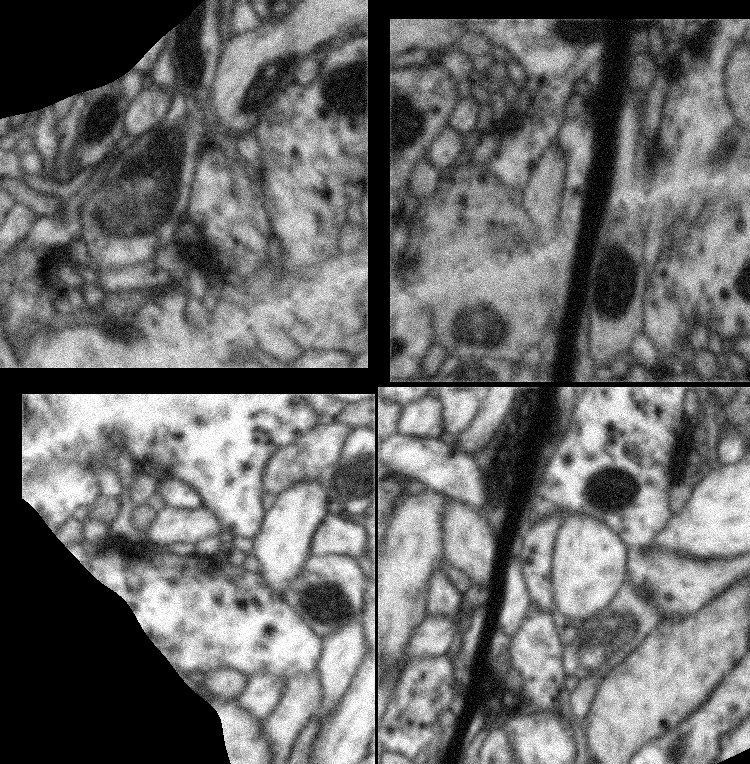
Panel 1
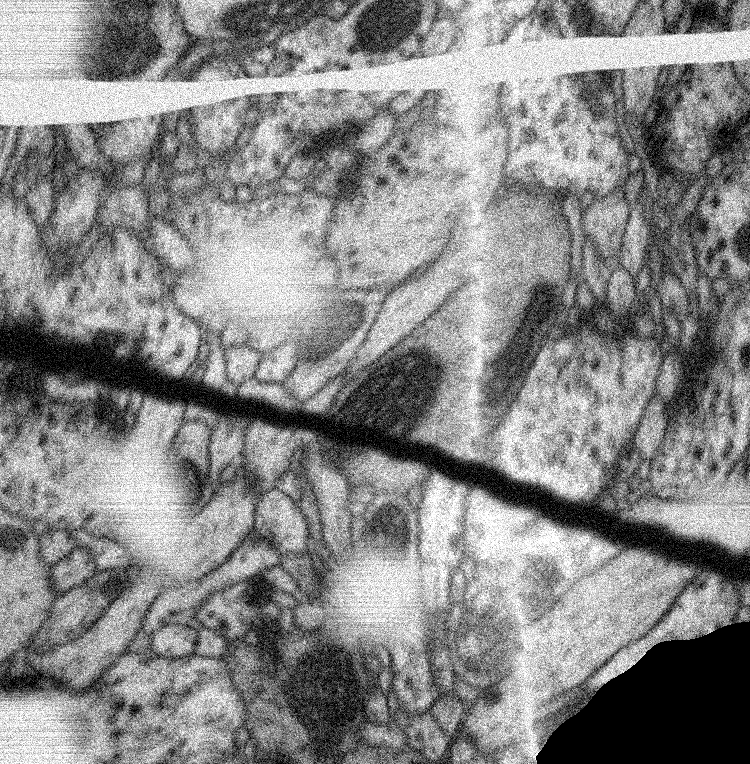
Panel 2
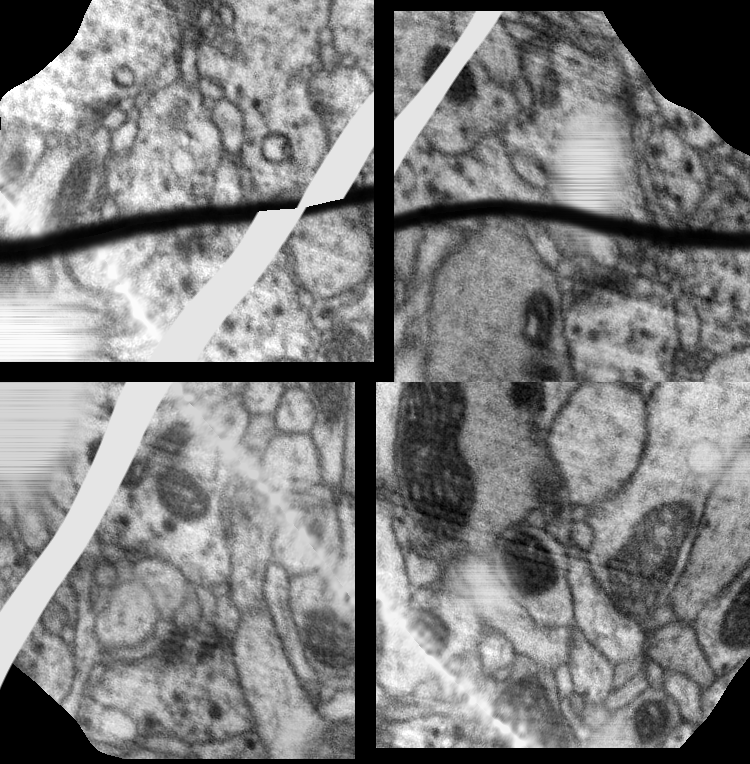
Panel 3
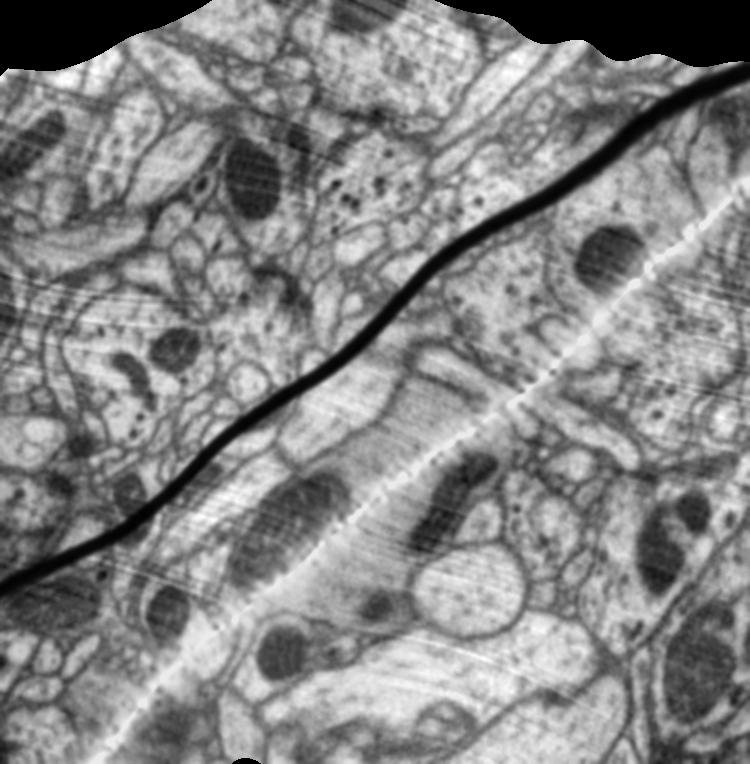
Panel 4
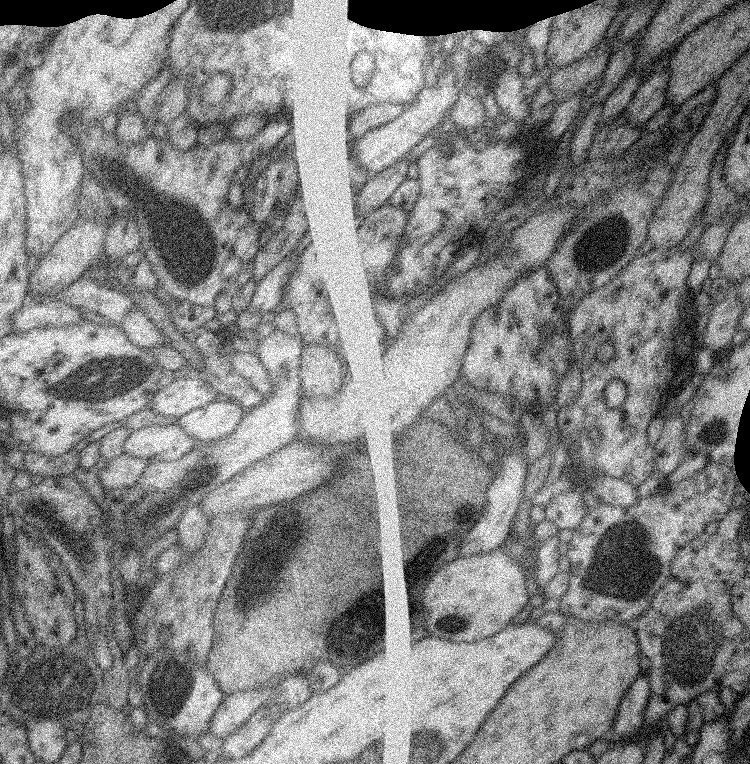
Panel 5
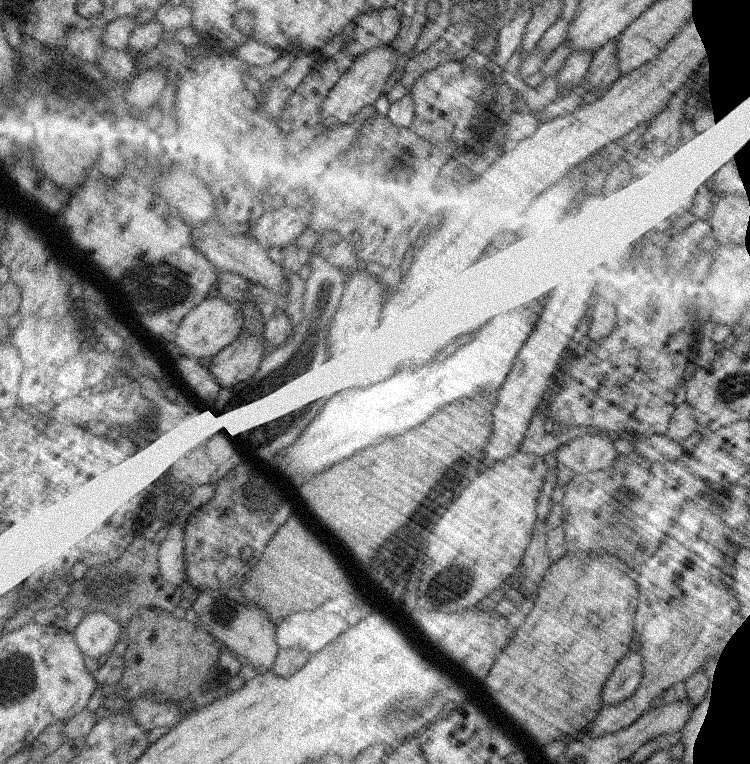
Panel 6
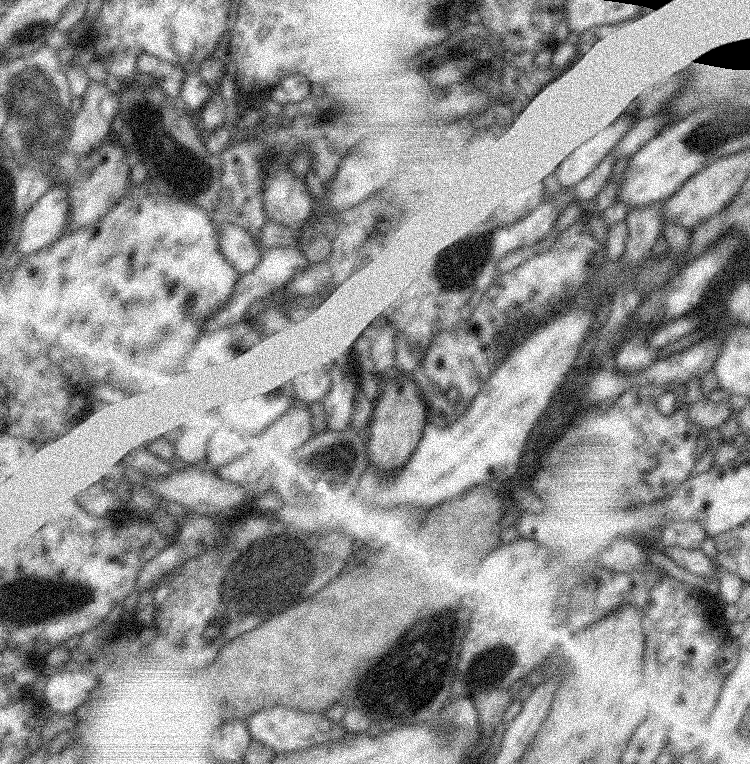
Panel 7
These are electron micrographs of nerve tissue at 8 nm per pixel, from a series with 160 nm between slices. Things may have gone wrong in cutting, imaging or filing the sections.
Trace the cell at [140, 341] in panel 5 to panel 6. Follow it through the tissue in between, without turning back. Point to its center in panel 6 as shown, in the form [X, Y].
[231, 254]

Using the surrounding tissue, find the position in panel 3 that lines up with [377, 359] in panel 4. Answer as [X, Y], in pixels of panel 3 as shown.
[412, 298]

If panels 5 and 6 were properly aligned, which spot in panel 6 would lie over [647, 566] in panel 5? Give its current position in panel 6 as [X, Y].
[654, 527]

